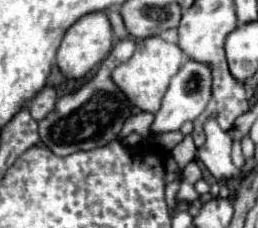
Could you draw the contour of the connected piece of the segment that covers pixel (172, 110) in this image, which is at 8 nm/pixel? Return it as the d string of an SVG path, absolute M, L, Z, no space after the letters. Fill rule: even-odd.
M187 59L183 63L183 67L179 69L179 73L171 79L171 85L161 101L161 109L155 113L155 121L151 125L151 135L179 131L179 127L185 121L193 121L203 113L209 99L211 99L211 71L209 71L209 67L203 67L203 63L195 63L195 61Z

